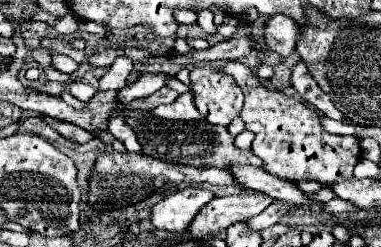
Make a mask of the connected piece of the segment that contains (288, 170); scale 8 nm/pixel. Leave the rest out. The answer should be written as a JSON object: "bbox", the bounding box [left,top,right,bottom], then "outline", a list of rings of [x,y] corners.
{"bbox":[216,62,360,186],"outline":[[[226,62],[222,66],[216,66],[216,70],[230,74],[244,92],[246,100],[240,118],[244,120],[246,128],[256,134],[252,150],[258,158],[264,160],[262,168],[266,172],[290,182],[316,180],[326,186],[334,182],[334,178],[353,177],[354,166],[360,158],[360,138],[328,134],[314,110],[290,96],[284,96],[278,90],[266,88],[260,78],[242,62]]]}

